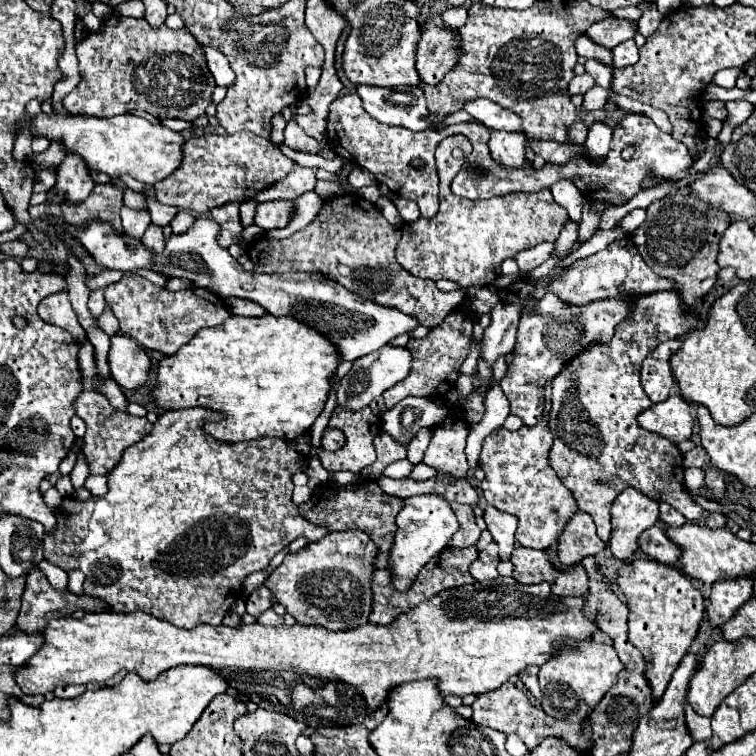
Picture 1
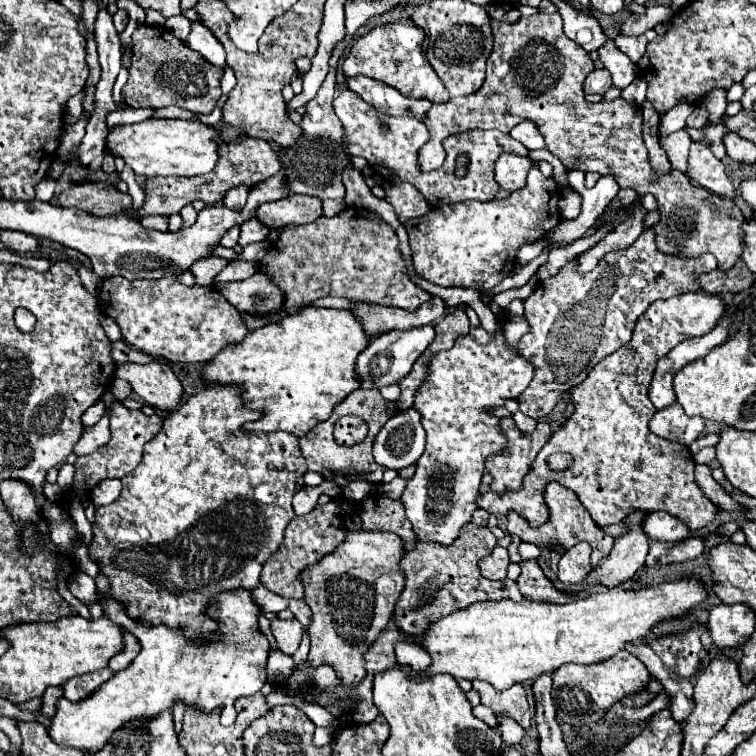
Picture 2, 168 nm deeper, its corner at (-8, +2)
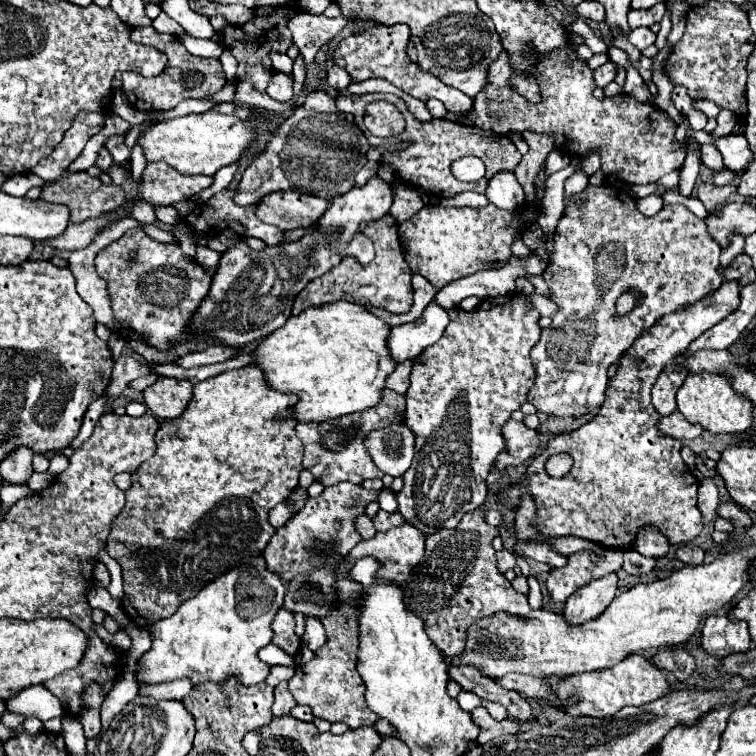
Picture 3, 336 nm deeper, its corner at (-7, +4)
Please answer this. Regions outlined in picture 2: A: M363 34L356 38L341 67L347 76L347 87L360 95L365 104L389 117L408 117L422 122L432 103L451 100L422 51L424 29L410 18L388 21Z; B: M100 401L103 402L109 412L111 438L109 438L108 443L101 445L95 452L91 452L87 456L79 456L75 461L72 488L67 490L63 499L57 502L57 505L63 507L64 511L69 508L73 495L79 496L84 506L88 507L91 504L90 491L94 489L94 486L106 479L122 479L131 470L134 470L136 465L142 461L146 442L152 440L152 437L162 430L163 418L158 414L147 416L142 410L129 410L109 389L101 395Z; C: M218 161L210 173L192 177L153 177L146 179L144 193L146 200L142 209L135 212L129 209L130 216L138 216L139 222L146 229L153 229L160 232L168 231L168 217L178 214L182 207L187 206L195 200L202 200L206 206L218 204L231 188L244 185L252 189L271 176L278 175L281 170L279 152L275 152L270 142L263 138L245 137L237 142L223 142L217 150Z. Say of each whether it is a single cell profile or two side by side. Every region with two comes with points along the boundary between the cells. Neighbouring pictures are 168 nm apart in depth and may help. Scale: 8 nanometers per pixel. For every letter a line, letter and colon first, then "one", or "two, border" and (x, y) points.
A: two, border (347, 77), (358, 74), (367, 75), (395, 87), (405, 95), (425, 97), (431, 103)
B: one
C: two, border (167, 217), (162, 214), (150, 214), (139, 218)

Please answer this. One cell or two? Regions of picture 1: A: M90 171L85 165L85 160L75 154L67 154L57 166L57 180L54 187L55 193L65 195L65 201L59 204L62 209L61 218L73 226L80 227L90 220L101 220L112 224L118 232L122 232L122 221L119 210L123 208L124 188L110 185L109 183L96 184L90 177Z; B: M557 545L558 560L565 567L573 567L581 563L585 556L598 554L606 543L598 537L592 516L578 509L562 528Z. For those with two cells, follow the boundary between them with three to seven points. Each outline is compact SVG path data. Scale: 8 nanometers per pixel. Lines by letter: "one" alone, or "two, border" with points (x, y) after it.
A: two, border (97, 185), (84, 199), (77, 202), (65, 200)
B: one

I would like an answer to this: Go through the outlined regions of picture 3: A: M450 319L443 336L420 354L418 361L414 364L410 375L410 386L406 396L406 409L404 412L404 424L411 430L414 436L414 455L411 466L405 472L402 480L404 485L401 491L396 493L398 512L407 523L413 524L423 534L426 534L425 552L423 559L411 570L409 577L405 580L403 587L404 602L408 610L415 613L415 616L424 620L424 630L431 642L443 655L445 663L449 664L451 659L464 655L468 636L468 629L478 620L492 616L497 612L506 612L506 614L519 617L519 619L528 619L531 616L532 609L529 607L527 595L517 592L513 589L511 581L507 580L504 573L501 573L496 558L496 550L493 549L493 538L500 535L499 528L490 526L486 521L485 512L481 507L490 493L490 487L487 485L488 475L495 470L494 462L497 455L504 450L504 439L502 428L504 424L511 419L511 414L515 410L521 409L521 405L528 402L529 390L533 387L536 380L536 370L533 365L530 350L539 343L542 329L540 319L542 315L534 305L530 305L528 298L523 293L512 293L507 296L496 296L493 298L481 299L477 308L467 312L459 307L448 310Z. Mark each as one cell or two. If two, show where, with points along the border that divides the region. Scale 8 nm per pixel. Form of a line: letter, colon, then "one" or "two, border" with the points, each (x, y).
A: two, border (480, 507), (467, 511), (452, 527), (439, 528), (426, 535)

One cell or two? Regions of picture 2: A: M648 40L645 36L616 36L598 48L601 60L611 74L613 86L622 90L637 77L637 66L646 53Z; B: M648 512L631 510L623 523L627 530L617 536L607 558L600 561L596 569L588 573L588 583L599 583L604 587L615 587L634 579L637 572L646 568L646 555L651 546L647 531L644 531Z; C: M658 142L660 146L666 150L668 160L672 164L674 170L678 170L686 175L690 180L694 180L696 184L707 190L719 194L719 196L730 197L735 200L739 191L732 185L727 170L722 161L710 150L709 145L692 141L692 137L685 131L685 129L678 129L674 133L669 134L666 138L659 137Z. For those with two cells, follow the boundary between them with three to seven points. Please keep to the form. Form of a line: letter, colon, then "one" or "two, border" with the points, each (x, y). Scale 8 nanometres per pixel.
A: two, border (612, 41), (623, 53), (635, 63)
B: one
C: two, border (693, 141), (688, 149), (685, 174)

